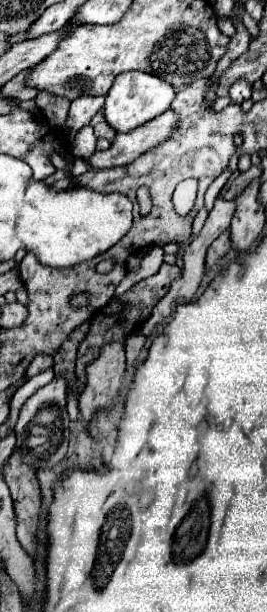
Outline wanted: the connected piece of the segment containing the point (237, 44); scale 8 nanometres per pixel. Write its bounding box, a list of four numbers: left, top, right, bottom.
[212,25,249,83]

